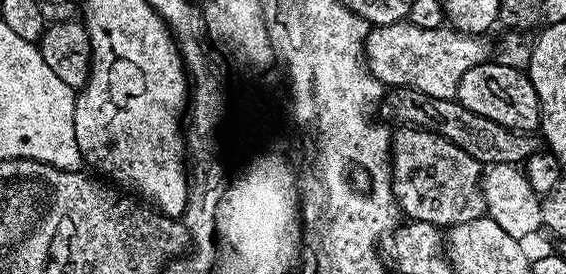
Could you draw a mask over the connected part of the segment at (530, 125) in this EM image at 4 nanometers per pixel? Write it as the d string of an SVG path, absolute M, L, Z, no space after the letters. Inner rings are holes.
M491 59L465 71L459 84L458 101L469 107L469 111L477 111L477 115L485 115L485 119L493 119L493 123L501 123L501 127L524 131L538 130L541 118L537 91L533 91L533 83L526 72L495 61Z

